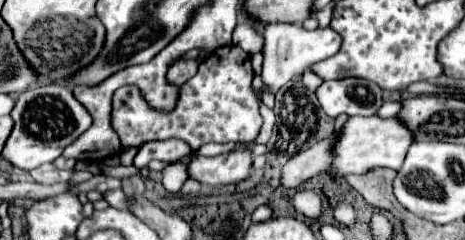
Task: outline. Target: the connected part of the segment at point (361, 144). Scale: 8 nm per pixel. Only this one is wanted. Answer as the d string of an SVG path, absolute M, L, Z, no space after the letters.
M356 116L350 118L342 130L340 142L334 146L334 162L328 168L334 176L346 176L346 174L364 174L368 168L392 168L400 170L408 148L414 144L414 134L400 118L380 118L374 116Z

